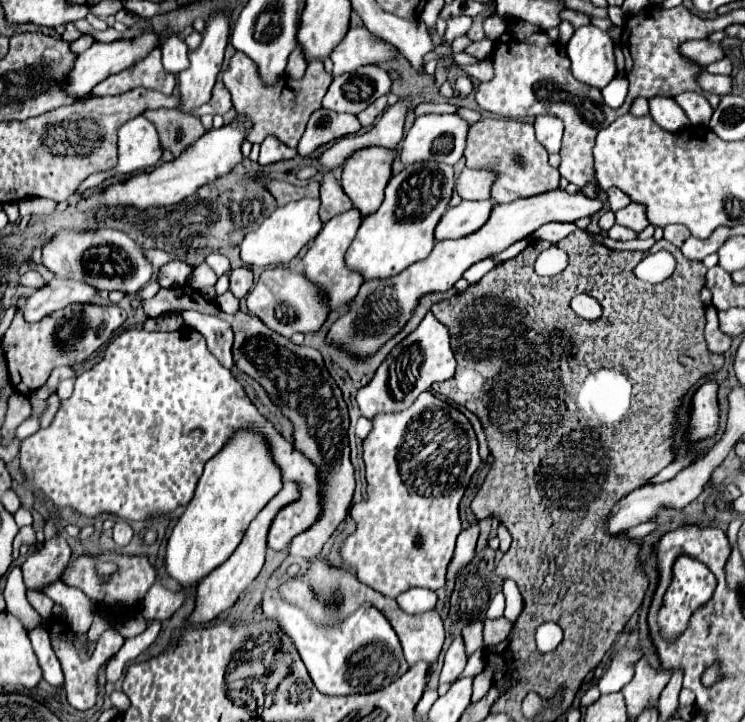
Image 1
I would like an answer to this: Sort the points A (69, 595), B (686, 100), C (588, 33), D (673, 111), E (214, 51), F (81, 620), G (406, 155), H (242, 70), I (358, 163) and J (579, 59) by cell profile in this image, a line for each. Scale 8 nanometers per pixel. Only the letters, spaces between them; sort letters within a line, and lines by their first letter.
A F
B
C J
D
E
G
H
I

